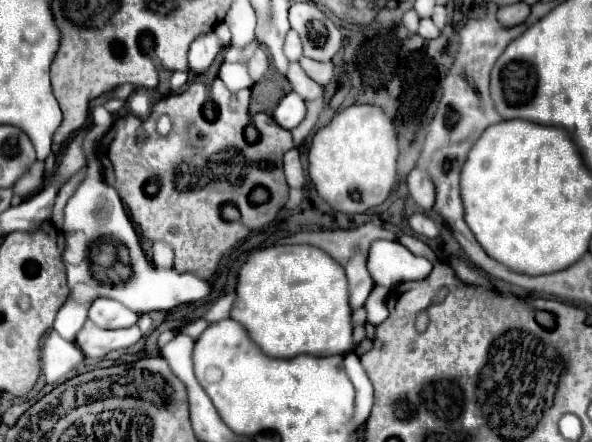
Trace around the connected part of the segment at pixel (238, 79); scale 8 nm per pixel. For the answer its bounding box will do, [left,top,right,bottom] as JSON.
[218,62,254,92]

